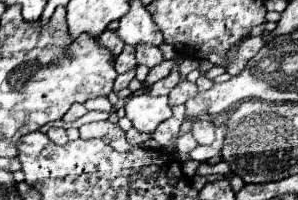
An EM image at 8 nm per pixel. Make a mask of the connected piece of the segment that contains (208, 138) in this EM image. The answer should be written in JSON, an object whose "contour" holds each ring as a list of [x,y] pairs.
{"contour":[[[196,120],[192,130],[198,144],[212,144],[214,142],[214,124],[208,120]]]}

